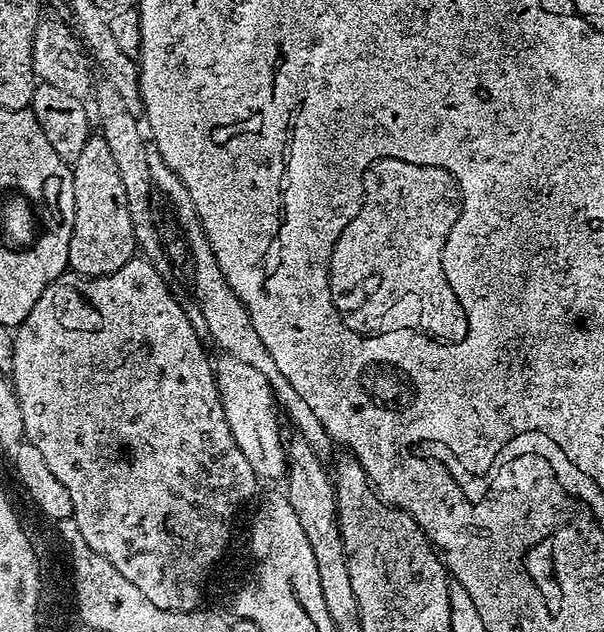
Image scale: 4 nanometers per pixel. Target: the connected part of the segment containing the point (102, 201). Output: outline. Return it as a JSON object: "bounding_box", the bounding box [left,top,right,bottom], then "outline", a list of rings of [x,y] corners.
{"bounding_box":[68,134,138,278],"outline":[[[93,134],[90,135],[87,146],[83,146],[79,158],[72,161],[71,167],[73,170],[73,189],[75,190],[75,222],[71,230],[68,271],[81,278],[115,274],[115,270],[119,270],[119,266],[134,259],[138,249],[127,206],[126,191],[123,188],[122,179],[119,178],[114,156],[110,153],[110,147],[107,146],[104,138],[100,134]]]}

